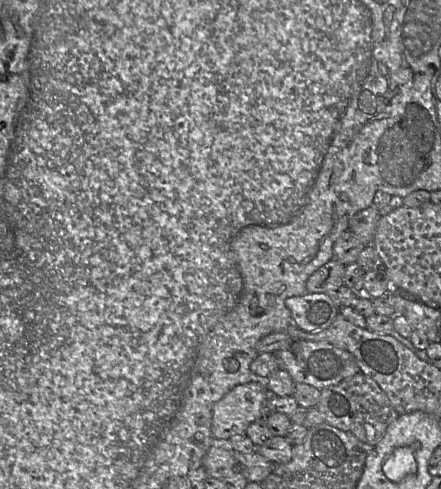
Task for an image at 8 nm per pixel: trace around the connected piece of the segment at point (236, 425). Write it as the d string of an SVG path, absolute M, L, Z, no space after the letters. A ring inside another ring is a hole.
M260 382L235 386L213 408L212 434L215 439L232 439L235 436L246 435L246 430L254 421L267 416L269 413L268 389Z

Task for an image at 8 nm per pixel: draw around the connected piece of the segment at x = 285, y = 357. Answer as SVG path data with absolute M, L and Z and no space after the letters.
M295 340L288 348L278 350L274 354L279 369L286 370L295 383L306 383L319 390L336 385L361 372L352 354L326 342Z

